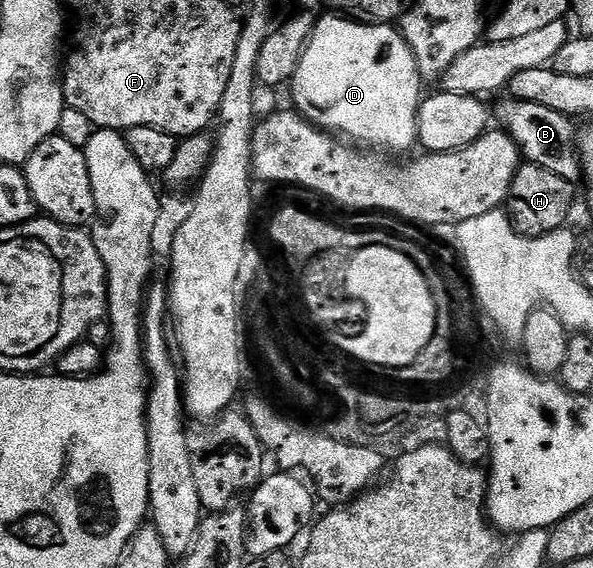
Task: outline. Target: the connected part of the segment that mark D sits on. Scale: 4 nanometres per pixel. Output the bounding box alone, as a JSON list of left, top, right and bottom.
[289,16,421,152]

